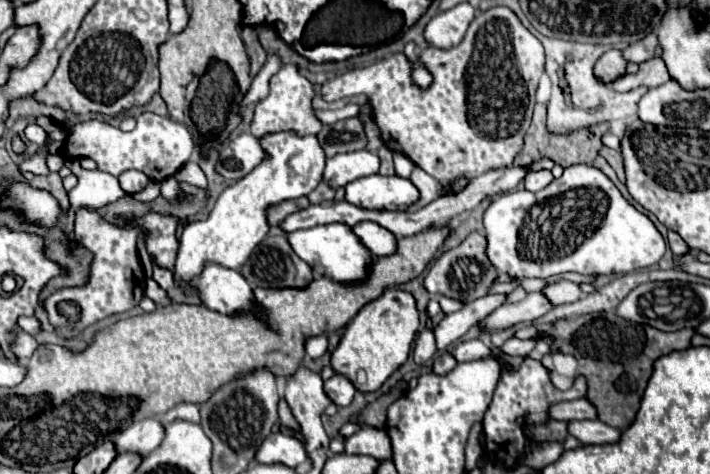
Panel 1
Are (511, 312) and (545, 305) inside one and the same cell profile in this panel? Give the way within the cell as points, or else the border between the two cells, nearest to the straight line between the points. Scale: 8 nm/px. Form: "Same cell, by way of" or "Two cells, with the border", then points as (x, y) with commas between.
Same cell, by way of (529, 306)

